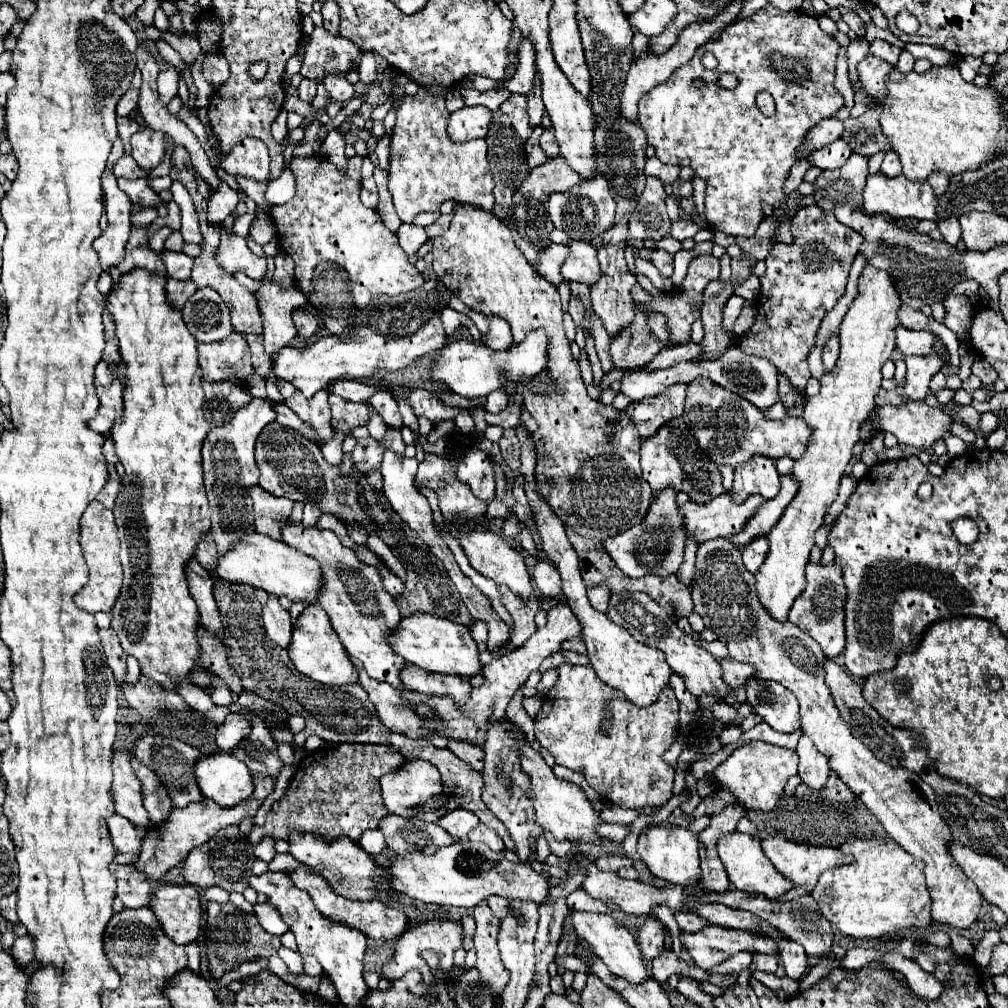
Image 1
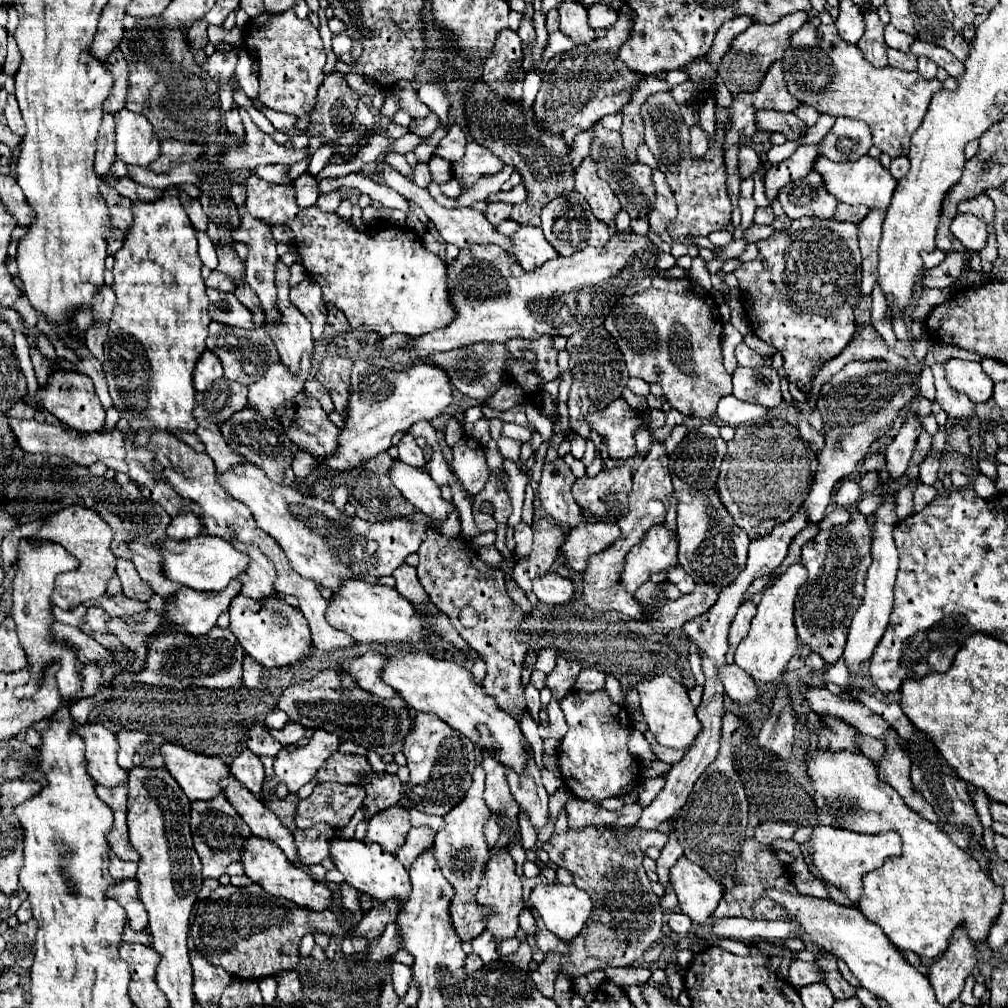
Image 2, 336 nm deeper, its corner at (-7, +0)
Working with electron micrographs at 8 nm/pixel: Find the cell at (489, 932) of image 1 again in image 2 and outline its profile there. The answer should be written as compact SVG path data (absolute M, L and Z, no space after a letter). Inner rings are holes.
M501 848L501 852L497 856L489 858L483 882L477 892L477 902L483 908L493 910L493 914L487 918L487 930L491 930L497 940L507 940L507 938L515 936L515 930L519 926L517 916L525 908L525 902L521 896L521 878L515 872L515 862L513 862L511 854L507 854L507 848Z

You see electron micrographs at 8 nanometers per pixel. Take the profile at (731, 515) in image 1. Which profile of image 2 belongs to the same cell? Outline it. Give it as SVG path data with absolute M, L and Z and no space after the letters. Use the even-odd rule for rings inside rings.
M613 522L579 524L567 534L561 552L569 568L583 572L587 568L589 556L605 550L611 542L615 542L615 538L619 538L619 526Z

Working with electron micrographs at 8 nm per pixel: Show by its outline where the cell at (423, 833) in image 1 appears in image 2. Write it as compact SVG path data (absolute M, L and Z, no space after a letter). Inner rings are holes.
M391 806L387 810L381 810L379 814L371 816L369 820L369 830L365 836L365 844L379 844L387 852L395 852L411 828L409 824L409 814L401 806Z

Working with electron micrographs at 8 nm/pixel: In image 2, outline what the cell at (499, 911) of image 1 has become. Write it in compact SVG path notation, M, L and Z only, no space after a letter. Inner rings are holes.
M529 908L521 910L521 914L519 914L519 926L521 926L525 932L535 934L535 918L533 918L533 914L529 912Z

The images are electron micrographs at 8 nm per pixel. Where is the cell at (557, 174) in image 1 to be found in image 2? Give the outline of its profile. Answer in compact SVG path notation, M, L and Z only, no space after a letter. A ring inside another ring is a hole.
M497 202L497 204L489 204L487 206L487 210L483 212L483 216L491 222L491 224L501 224L507 216L509 216L509 212L511 212L511 204L501 204L501 202Z

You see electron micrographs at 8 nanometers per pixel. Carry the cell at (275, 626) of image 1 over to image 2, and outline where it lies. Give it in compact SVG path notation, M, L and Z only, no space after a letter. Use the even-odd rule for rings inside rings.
M225 538L225 540L231 542L239 552L249 556L249 566L243 576L247 578L247 574L251 574L251 584L243 584L241 594L255 598L255 600L263 600L267 596L277 596L277 592L273 590L273 582L275 582L273 562L255 544L243 544L237 538Z

